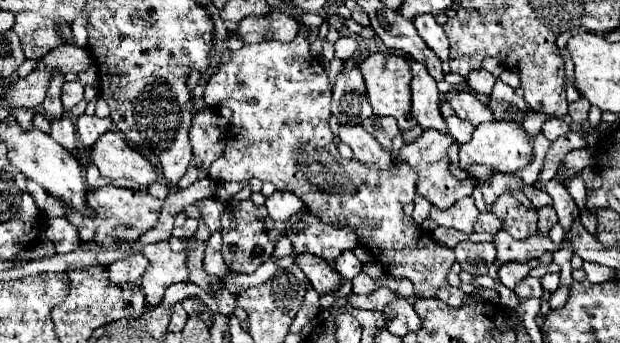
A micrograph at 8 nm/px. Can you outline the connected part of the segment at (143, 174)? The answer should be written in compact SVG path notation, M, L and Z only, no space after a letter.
M114 131L98 139L96 147L90 151L90 159L100 169L100 175L108 179L130 179L142 187L148 187L158 179L156 167L132 147L124 135Z

